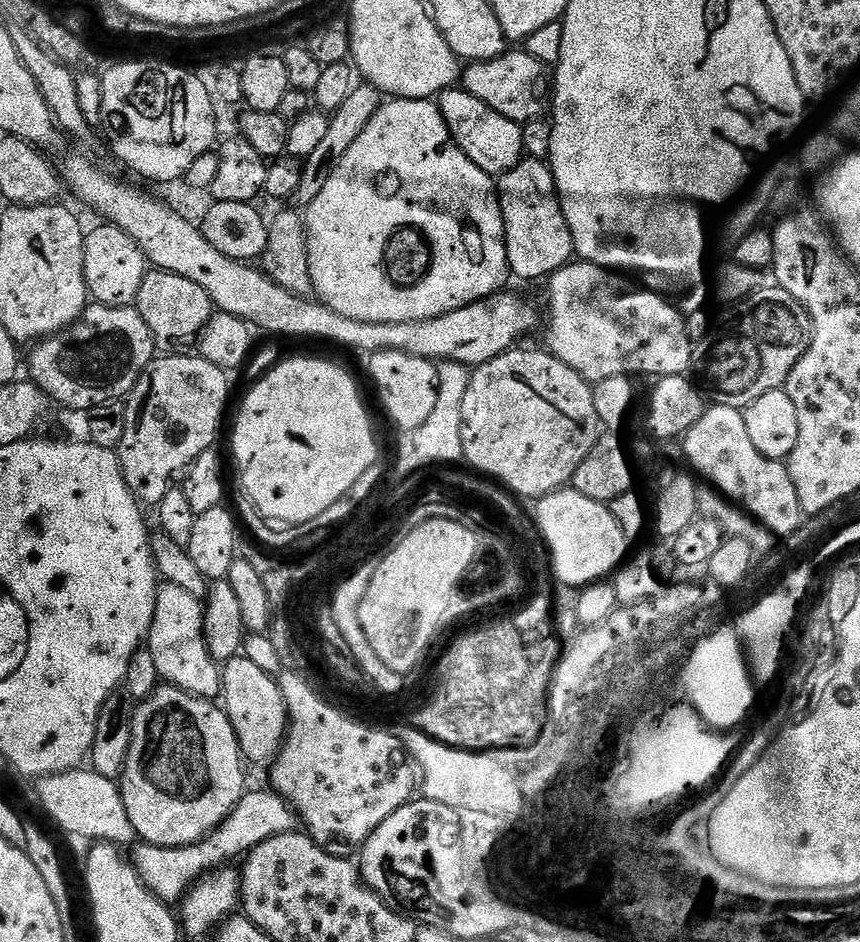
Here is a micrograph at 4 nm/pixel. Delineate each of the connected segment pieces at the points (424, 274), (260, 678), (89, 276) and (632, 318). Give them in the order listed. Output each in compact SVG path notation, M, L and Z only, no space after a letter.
M392 98L381 103L374 118L370 118L366 130L362 130L362 135L354 141L354 146L346 150L346 158L342 158L334 174L330 174L330 182L326 182L326 186L319 192L318 198L314 198L314 202L306 205L303 217L308 239L308 261L313 293L318 297L319 303L358 322L433 320L454 310L462 310L462 306L470 306L474 302L486 299L487 296L492 296L501 291L507 285L504 283L510 280L504 241L504 219L500 209L497 181L482 170L478 170L478 166L474 166L474 162L470 162L470 158L466 158L464 151L454 143L446 118L441 114L439 103L435 99Z
M241 654L222 666L220 694L221 697L224 696L222 707L234 726L245 761L266 764L274 760L284 737L287 736L287 726L290 722L285 709L285 699L282 698L275 677L259 669L254 662Z
M100 222L96 229L89 231L84 238L84 277L88 287L88 295L97 304L105 304L111 308L127 308L135 305L136 295L142 286L144 276L149 272L148 259L144 257L144 251L116 224Z
M569 262L564 267L559 268L557 272L547 277L548 284L548 316L546 312L546 323L544 328L543 347L557 356L566 366L570 366L584 380L593 385L601 384L606 378L618 378L619 376L631 376L641 378L640 376L652 376L659 378L661 376L683 376L693 367L694 364L694 341L686 334L686 316L681 312L675 303L671 304L668 300L663 300L656 292L651 292L648 288L639 288L636 284L631 284L627 275L621 274L615 270L600 268L597 264L587 262Z

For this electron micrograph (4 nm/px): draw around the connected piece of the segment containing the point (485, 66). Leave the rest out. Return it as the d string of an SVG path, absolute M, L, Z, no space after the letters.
M505 50L493 60L469 63L462 72L462 87L465 92L474 94L478 102L486 102L490 110L498 110L502 118L510 118L515 124L523 126L545 115L546 101L550 96L550 76L544 72L547 72L546 66L528 51Z

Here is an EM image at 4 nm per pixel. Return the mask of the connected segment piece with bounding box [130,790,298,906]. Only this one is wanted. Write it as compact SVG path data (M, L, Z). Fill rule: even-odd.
M271 790L247 791L238 806L222 821L209 836L196 844L181 848L163 848L153 844L137 843L131 849L132 867L144 883L165 904L172 906L183 901L197 880L208 873L223 868L229 862L239 861L253 848L278 834L286 834L297 827L298 820L289 805ZM236 860L236 861L232 861ZM176 900L176 901L175 901Z

